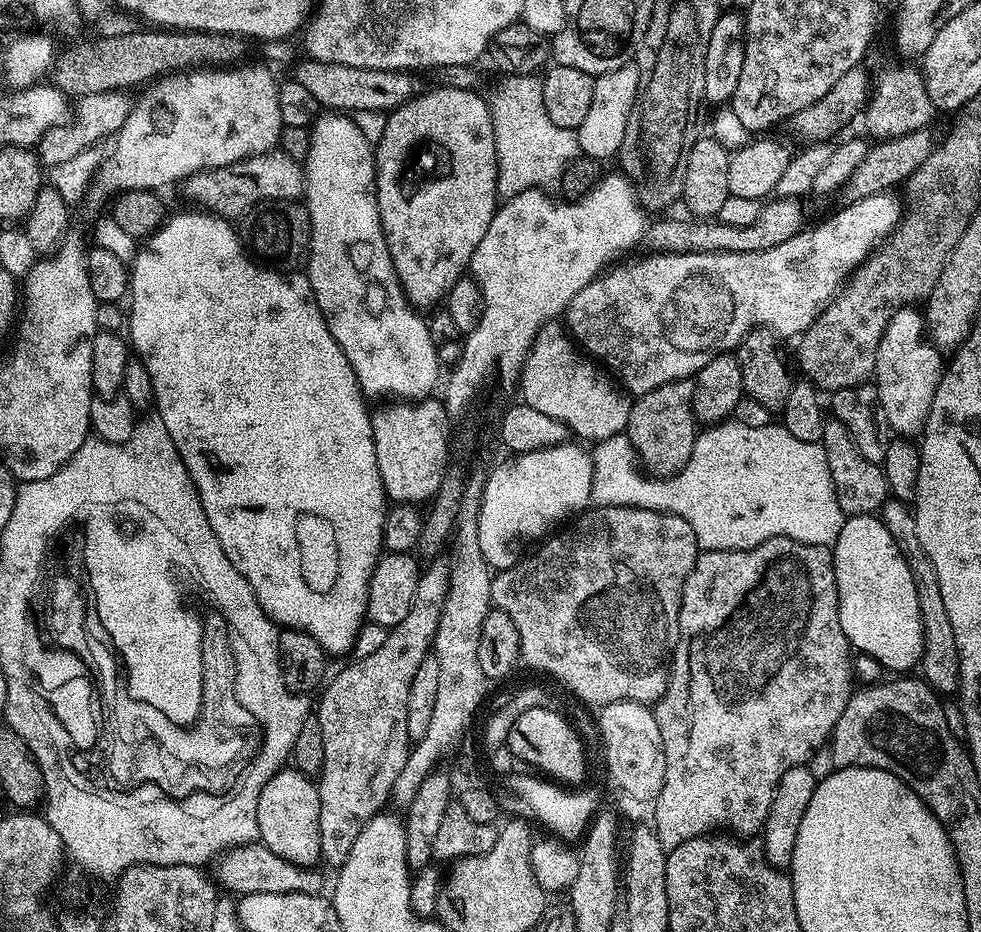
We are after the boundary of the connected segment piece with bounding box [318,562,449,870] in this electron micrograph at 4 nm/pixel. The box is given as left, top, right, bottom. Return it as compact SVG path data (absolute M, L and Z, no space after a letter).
M444 562L431 563L416 581L414 602L410 602L410 614L406 614L402 622L387 629L385 636L388 637L373 652L368 652L361 660L346 665L332 681L329 679L328 689L320 696L318 715L326 745L326 758L318 773L318 834L321 861L325 865L328 863L332 870L340 869L346 858L350 858L350 850L354 850L358 834L362 834L366 822L370 822L370 818L377 816L387 805L384 803L392 796L394 782L398 774L402 774L402 766L406 766L410 751L406 730L406 698L410 698L410 682L414 682L414 674L418 671L418 666L422 666L422 658L429 655L448 593L449 565L440 563Z

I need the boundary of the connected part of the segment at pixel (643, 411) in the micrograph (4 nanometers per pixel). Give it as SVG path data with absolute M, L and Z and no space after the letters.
M691 379L675 380L650 390L644 396L635 397L626 435L649 469L660 474L671 474L690 458L698 435L698 421L692 409L695 389Z

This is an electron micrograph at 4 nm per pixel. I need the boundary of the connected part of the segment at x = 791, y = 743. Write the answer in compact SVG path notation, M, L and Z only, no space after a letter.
M779 536L741 552L701 551L690 574L684 579L678 614L678 638L676 647L672 650L668 685L663 696L654 704L658 730L662 730L662 750L666 754L666 778L654 801L656 837L658 842L662 842L664 849L677 848L682 846L682 842L713 830L733 830L746 838L759 833L770 814L770 802L774 802L780 776L794 766L807 765L808 759L823 744L825 747L829 743L832 727L838 722L838 718L842 718L842 710L846 710L846 702L850 702L852 697L852 680L854 681L854 649L842 630L838 610L838 582L832 565L831 547L823 544L803 544Z

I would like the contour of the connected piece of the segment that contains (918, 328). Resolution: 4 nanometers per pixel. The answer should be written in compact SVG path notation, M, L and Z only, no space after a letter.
M919 307L899 308L894 318L890 318L882 334L882 342L878 342L874 373L874 383L888 427L893 433L904 438L923 433L930 406L934 406L938 382L946 367L945 361L940 361L941 349L926 335L925 313L921 309L919 312L917 308Z

